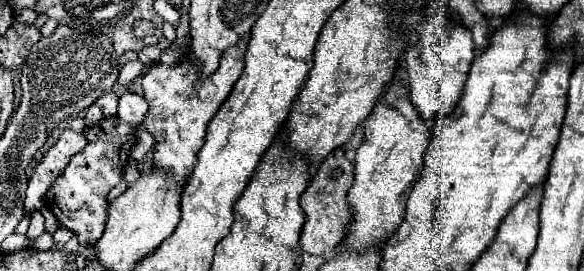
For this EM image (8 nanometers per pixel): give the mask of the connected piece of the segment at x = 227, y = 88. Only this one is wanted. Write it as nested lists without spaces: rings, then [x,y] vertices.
[[[244,37],[236,47],[230,47],[222,59],[220,67],[206,77],[204,81],[198,81],[198,71],[194,65],[190,65],[186,59],[172,65],[154,65],[144,73],[142,87],[144,87],[144,99],[148,101],[148,113],[142,121],[142,129],[146,129],[154,139],[154,151],[152,151],[152,167],[158,171],[164,171],[172,179],[176,179],[176,185],[184,187],[190,179],[190,173],[196,165],[196,153],[204,145],[206,135],[206,123],[216,115],[220,105],[230,95],[234,83],[238,81],[242,69],[244,69],[244,51],[246,51],[248,37]]]

